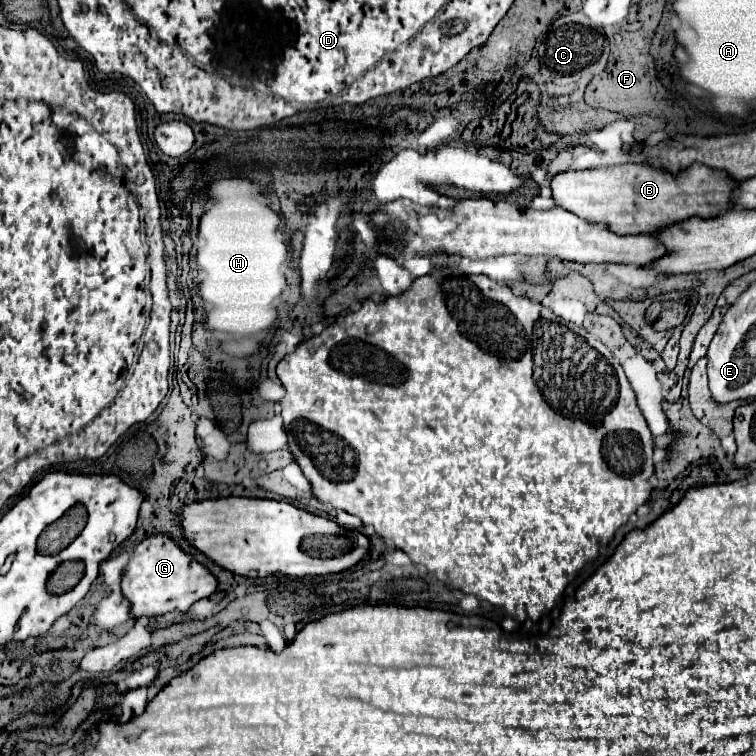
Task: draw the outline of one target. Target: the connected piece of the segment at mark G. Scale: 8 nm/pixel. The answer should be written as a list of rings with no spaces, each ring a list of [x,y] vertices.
[[[166,534],[150,536],[142,540],[122,574],[122,596],[130,602],[130,616],[142,618],[142,616],[164,616],[174,610],[186,612],[194,602],[208,598],[216,590],[216,578],[194,558],[178,548],[174,540],[170,540]]]

